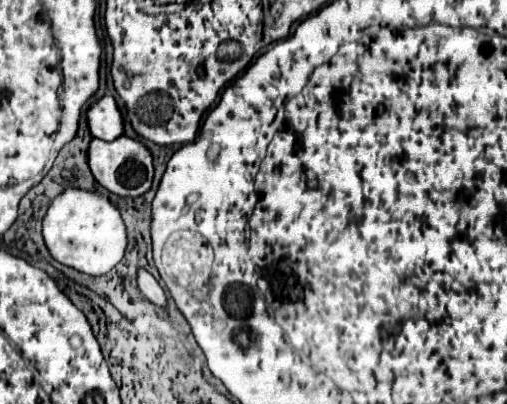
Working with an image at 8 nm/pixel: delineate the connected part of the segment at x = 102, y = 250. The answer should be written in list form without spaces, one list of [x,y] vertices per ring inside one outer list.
[[[77,186],[65,188],[55,196],[43,216],[43,240],[53,260],[89,276],[103,276],[113,270],[127,250],[127,228],[121,210],[107,194],[83,190]]]

